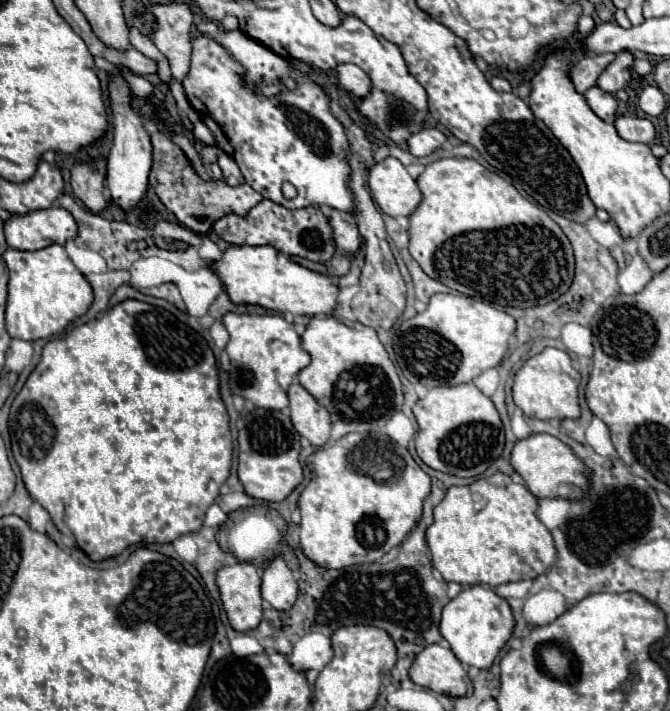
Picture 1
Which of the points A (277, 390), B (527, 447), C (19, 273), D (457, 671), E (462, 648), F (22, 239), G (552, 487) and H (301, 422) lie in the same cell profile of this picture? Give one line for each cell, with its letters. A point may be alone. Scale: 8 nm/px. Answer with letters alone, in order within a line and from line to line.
A
B G
C
D
E
F
H

